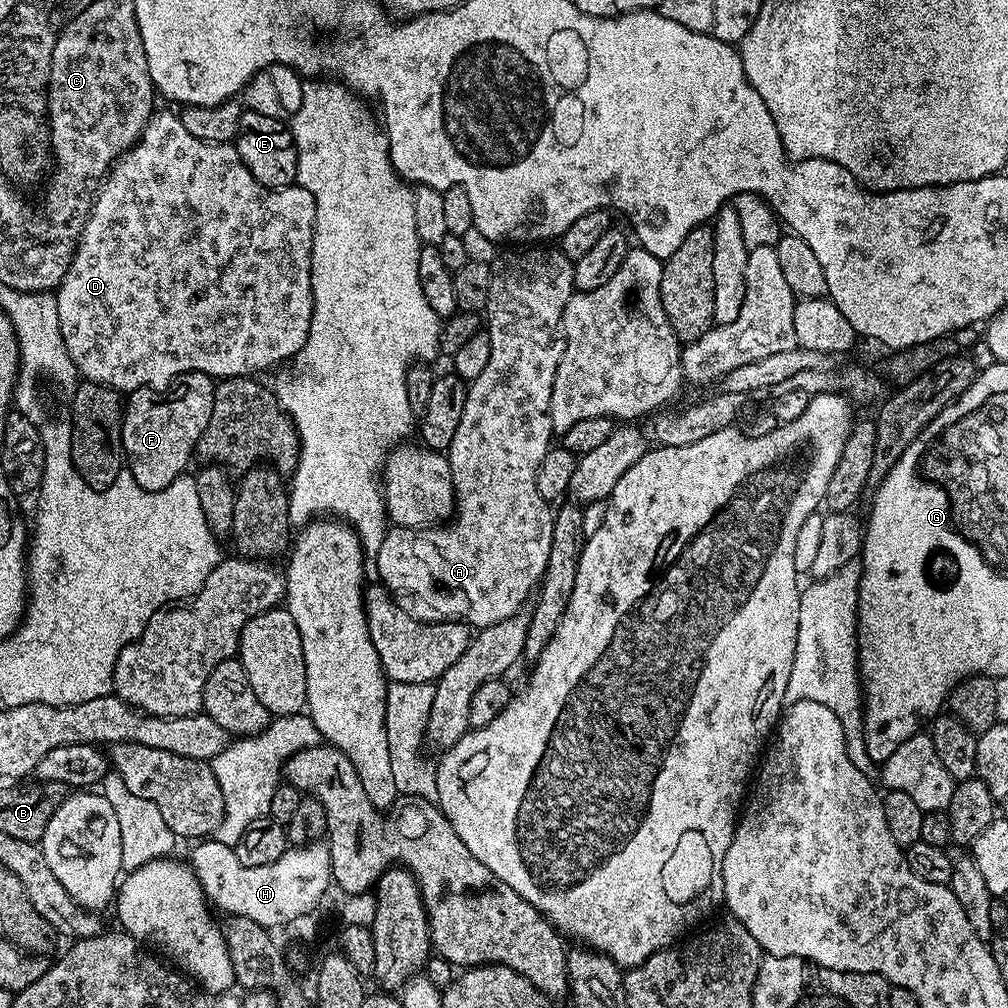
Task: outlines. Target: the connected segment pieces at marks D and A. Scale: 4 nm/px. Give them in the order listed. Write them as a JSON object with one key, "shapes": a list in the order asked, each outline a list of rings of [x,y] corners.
{"shapes":[[[[153,111],[151,118],[148,119],[146,126],[142,130],[142,134],[136,140],[136,144],[131,150],[124,152],[116,159],[112,169],[99,185],[92,202],[92,209],[84,223],[80,240],[76,243],[76,253],[72,256],[70,266],[66,270],[59,288],[55,289],[54,292],[58,302],[58,322],[62,326],[62,338],[66,342],[66,350],[74,362],[77,373],[84,380],[92,380],[96,384],[104,384],[108,388],[115,388],[121,394],[127,394],[139,388],[165,388],[175,376],[180,376],[184,372],[201,372],[213,378],[231,378],[234,376],[252,378],[260,374],[256,372],[264,372],[267,368],[272,367],[272,369],[275,369],[277,366],[291,361],[296,351],[306,342],[308,331],[310,330],[310,318],[312,317],[312,239],[314,238],[315,225],[316,203],[310,194],[310,190],[299,186],[289,186],[286,188],[267,188],[262,186],[262,182],[258,182],[258,178],[254,178],[254,174],[250,174],[250,170],[246,170],[246,166],[238,154],[235,143],[219,144],[218,142],[206,142],[202,138],[194,138],[194,134],[188,133],[186,126],[182,126],[179,115],[175,111]]],[[[524,246],[521,252],[508,252],[505,254],[497,255],[496,263],[491,265],[492,269],[492,281],[490,282],[490,298],[488,299],[488,306],[486,309],[486,331],[490,338],[490,360],[488,361],[486,368],[482,371],[482,374],[478,378],[474,378],[468,384],[468,393],[466,394],[466,410],[462,410],[462,422],[458,422],[458,430],[454,434],[454,442],[450,442],[450,446],[446,450],[448,461],[450,462],[450,474],[452,475],[452,481],[454,482],[454,490],[456,491],[456,511],[451,521],[443,526],[437,526],[434,528],[397,528],[395,526],[389,527],[384,533],[384,541],[382,542],[382,550],[378,550],[378,554],[374,558],[374,564],[376,564],[376,572],[378,575],[379,583],[383,584],[385,589],[389,593],[392,592],[409,592],[412,596],[417,596],[424,604],[429,604],[439,617],[455,619],[460,621],[461,624],[467,624],[473,629],[479,630],[490,626],[494,622],[502,622],[506,618],[515,616],[517,612],[521,611],[525,607],[524,603],[529,603],[530,597],[533,595],[534,589],[539,585],[540,581],[544,579],[544,571],[548,565],[548,559],[550,558],[550,542],[552,541],[552,518],[554,515],[553,509],[550,507],[549,501],[542,498],[542,494],[538,494],[538,482],[536,481],[536,475],[538,474],[538,465],[541,464],[542,458],[546,458],[548,449],[553,447],[554,444],[554,433],[552,430],[552,423],[550,422],[550,390],[554,390],[554,374],[558,370],[558,362],[560,361],[560,355],[564,349],[564,338],[562,335],[562,325],[564,323],[564,311],[566,310],[566,302],[574,294],[574,285],[572,283],[572,266],[574,261],[570,258],[566,258],[566,254],[560,251],[559,247],[556,246]]]]}

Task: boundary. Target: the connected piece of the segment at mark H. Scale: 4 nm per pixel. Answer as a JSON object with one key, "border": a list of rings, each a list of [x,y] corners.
{"border":[[[215,838],[201,839],[195,846],[197,848],[192,852],[190,867],[209,901],[217,909],[220,907],[221,913],[250,918],[253,922],[261,924],[263,928],[270,929],[291,922],[307,912],[315,913],[320,908],[320,899],[326,894],[328,886],[333,883],[330,850],[324,842],[289,847],[288,851],[282,854],[282,858],[274,862],[266,862],[266,866],[242,866],[242,862],[238,862],[235,847],[218,842]]]}

